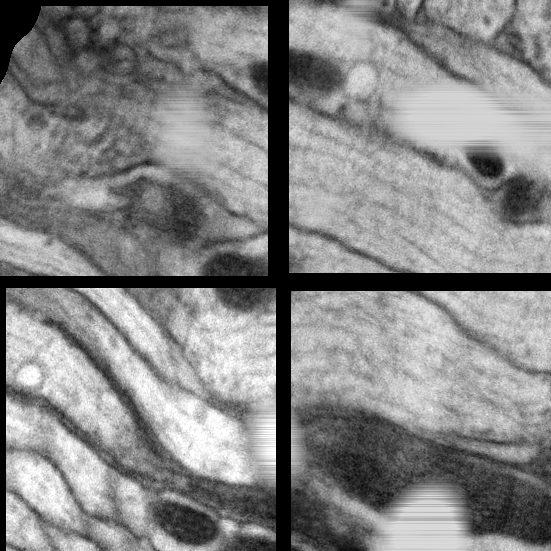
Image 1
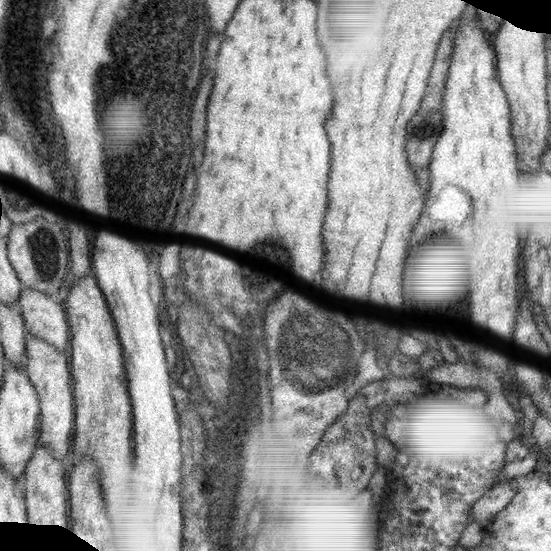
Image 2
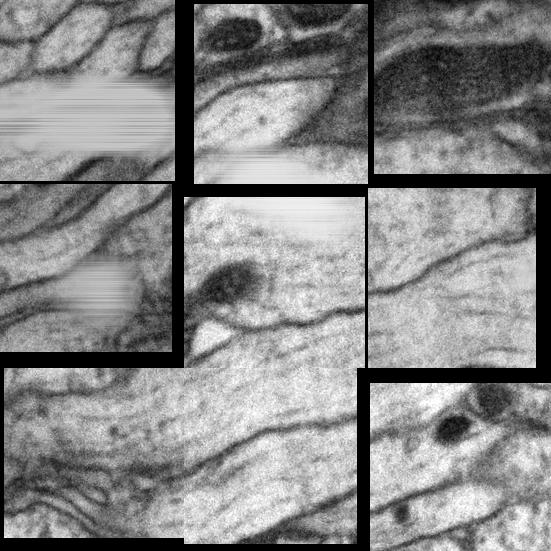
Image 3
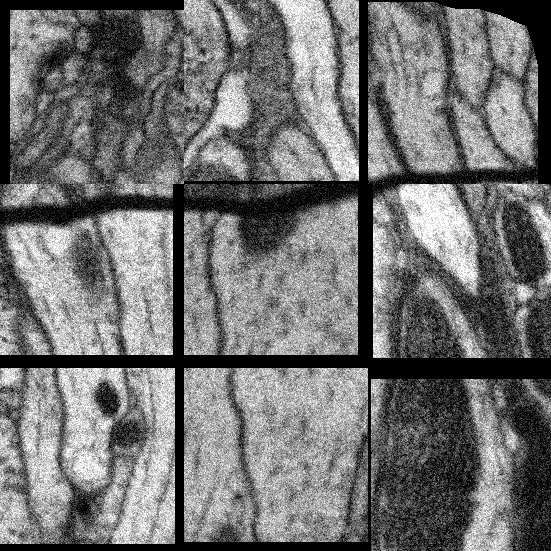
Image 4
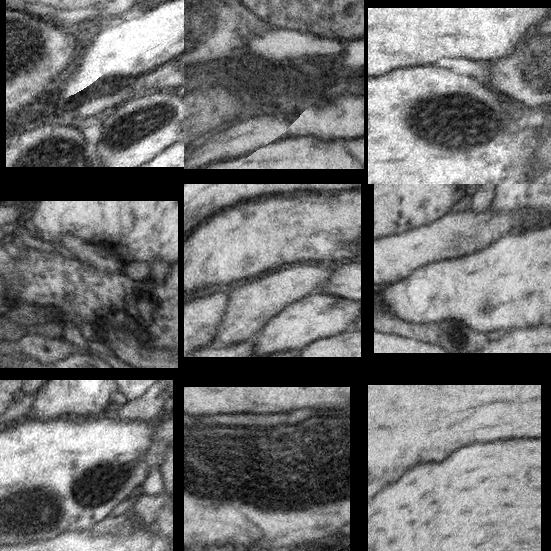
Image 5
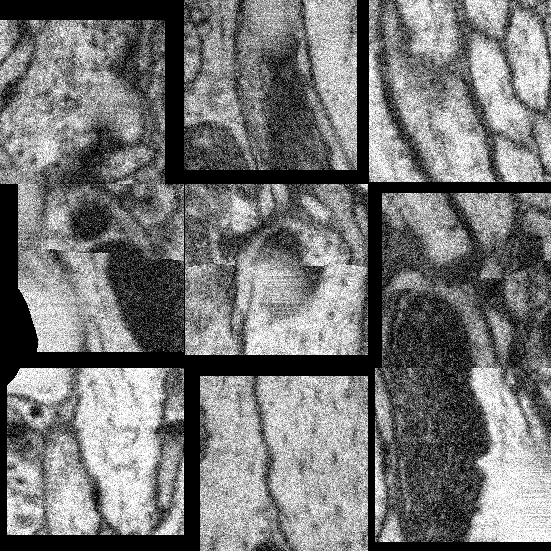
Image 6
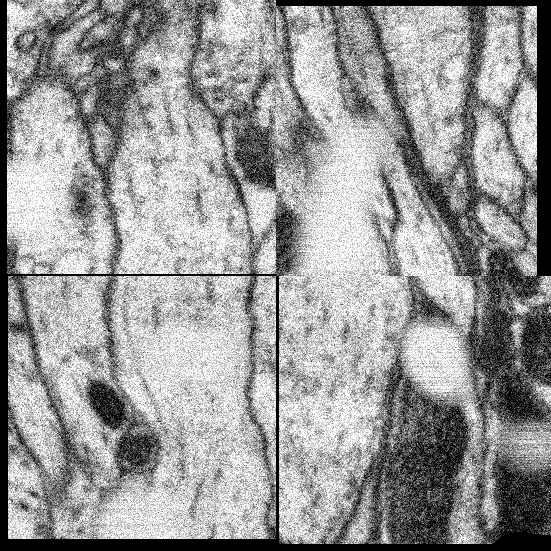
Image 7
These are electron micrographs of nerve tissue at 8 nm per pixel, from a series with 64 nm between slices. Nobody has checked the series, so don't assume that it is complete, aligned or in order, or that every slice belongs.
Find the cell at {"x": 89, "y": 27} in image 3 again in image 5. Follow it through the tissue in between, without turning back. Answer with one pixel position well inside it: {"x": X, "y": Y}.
{"x": 318, "y": 317}

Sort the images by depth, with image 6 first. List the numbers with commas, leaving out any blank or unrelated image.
6, 2, 5, 4, 1, 7, 3

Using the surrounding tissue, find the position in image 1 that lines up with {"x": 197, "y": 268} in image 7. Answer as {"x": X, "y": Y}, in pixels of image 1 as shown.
{"x": 305, "y": 184}

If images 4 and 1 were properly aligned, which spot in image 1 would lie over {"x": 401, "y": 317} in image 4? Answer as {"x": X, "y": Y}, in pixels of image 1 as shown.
{"x": 328, "y": 410}

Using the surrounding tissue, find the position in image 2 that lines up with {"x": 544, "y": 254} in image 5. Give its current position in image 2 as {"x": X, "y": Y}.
{"x": 497, "y": 228}

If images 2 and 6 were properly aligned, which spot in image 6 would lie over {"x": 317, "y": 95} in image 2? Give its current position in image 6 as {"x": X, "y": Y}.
{"x": 287, "y": 489}

